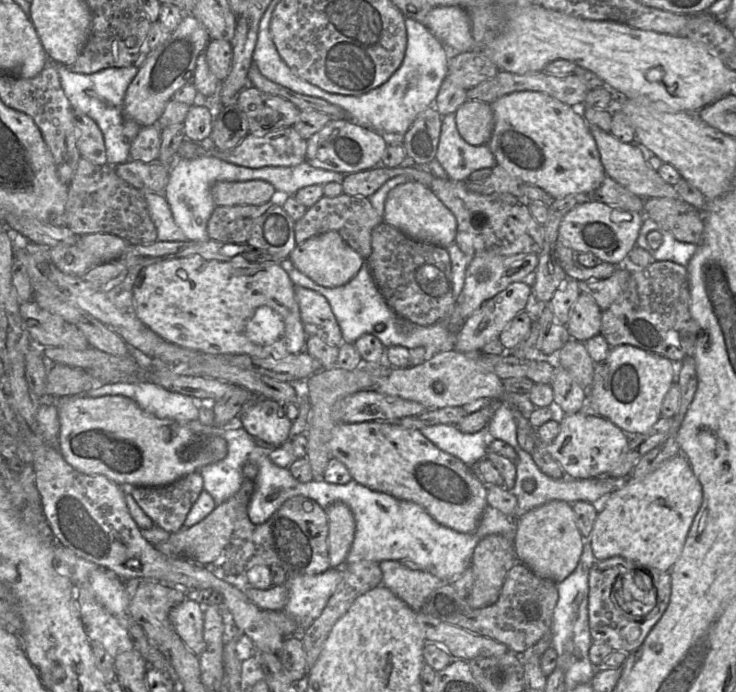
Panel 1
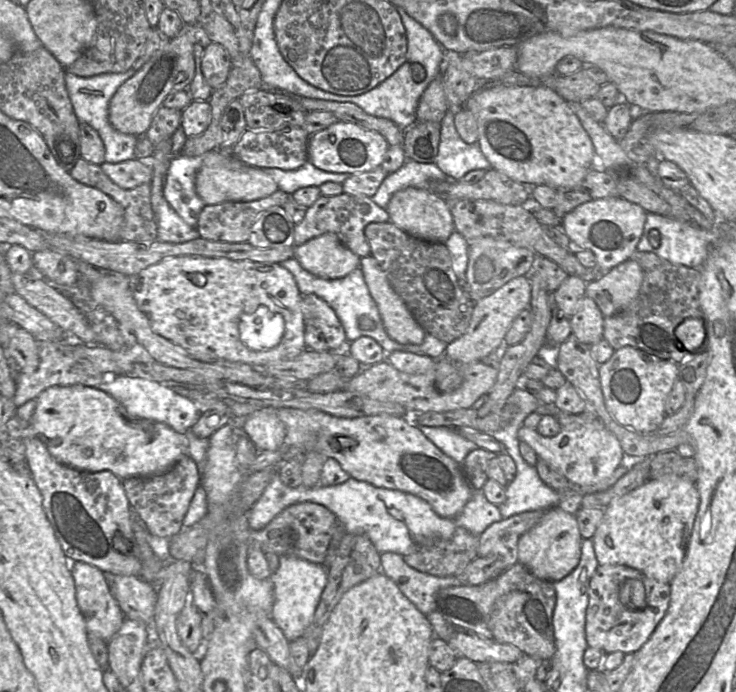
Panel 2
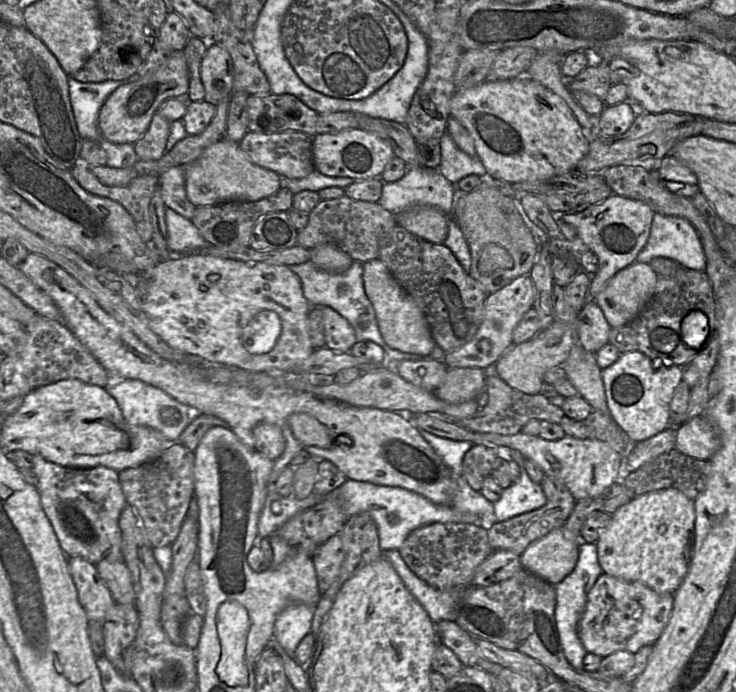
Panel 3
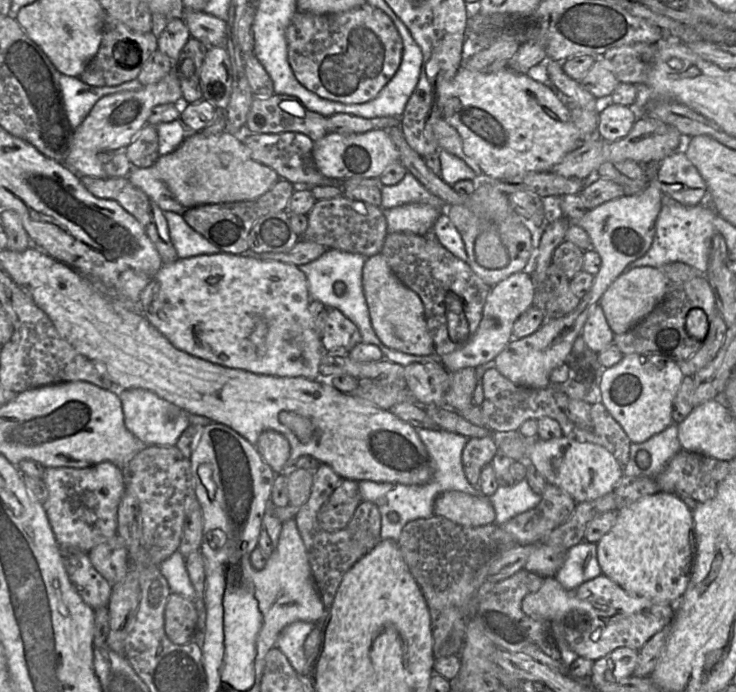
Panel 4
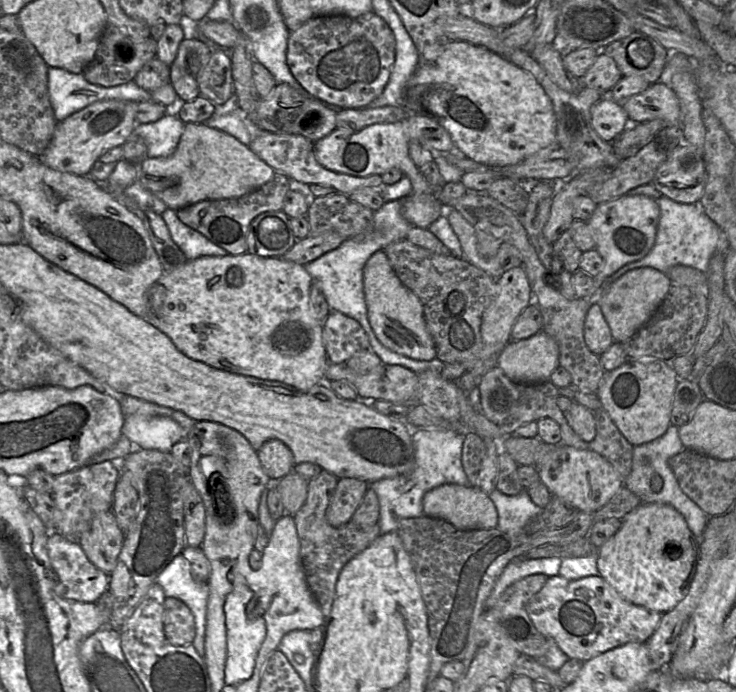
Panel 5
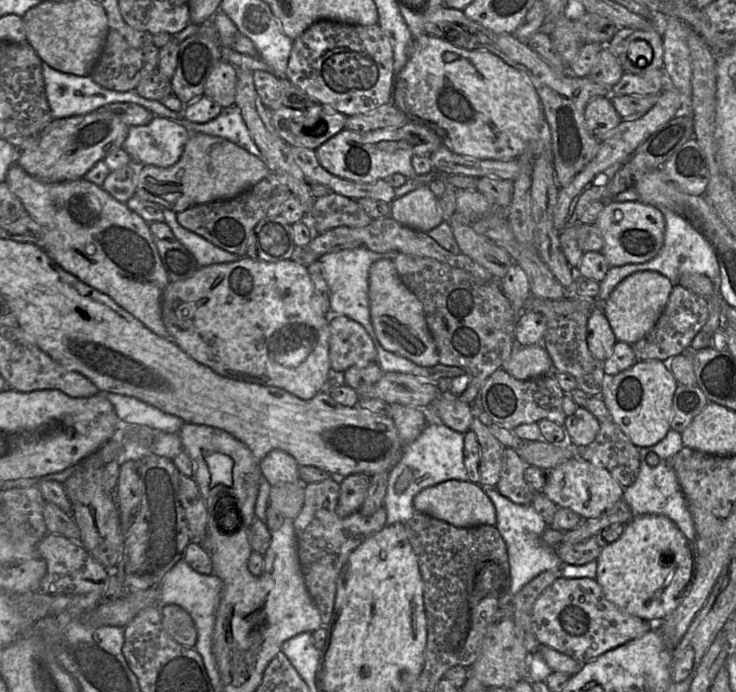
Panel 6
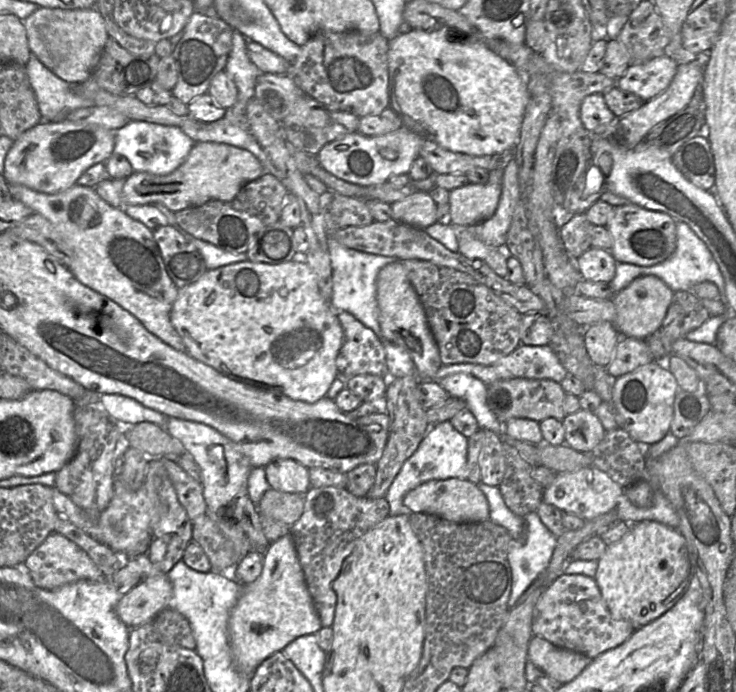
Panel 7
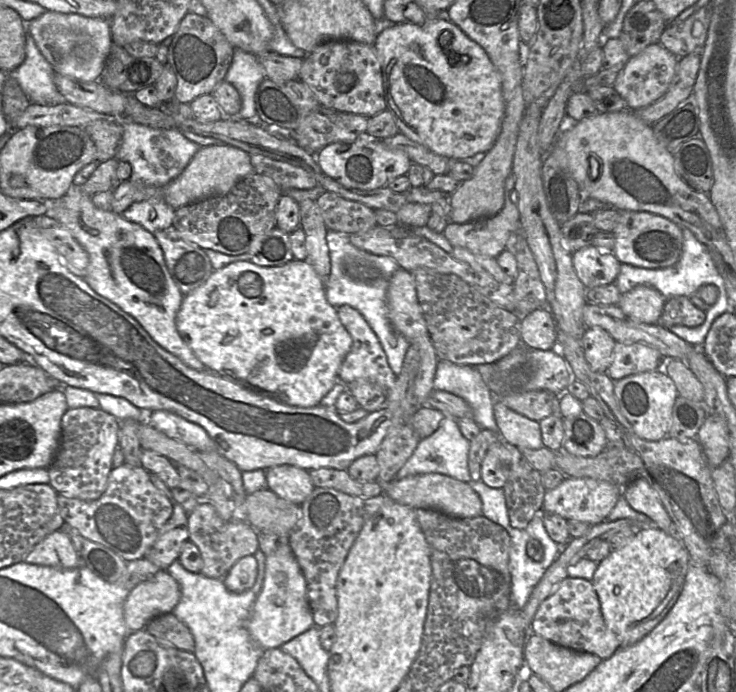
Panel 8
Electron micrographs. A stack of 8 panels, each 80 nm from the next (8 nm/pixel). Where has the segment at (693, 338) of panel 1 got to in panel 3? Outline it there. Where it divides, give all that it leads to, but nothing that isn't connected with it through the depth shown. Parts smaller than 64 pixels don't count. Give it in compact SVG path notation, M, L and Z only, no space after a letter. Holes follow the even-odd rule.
M680 267L674 275L658 276L654 294L645 307L631 322L611 328L609 342L621 354L639 351L652 359L658 357L667 360L668 363L682 366L698 353L698 349L689 347L683 341L680 331L682 319L691 310L700 310L708 317L711 331L708 332L705 342L700 348L702 350L714 337L717 329L714 291L705 271Z

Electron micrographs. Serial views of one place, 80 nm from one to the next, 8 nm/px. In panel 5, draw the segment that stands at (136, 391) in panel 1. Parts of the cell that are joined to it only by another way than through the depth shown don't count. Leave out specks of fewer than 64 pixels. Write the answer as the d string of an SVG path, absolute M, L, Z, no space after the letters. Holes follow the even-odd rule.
M130 415L124 418L122 435L137 449L170 453L186 431L173 419L164 416Z

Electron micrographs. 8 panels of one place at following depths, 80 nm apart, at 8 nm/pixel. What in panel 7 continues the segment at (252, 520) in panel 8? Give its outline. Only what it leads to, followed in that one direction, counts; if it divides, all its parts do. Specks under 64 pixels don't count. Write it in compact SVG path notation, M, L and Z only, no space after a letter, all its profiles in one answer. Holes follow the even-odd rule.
M268 489L256 505L261 517L293 525L301 516L304 508L304 495Z

